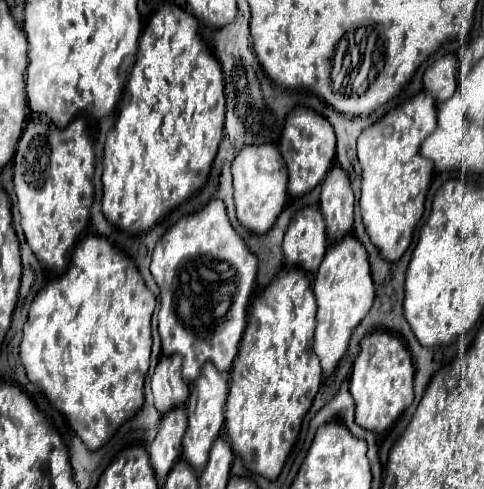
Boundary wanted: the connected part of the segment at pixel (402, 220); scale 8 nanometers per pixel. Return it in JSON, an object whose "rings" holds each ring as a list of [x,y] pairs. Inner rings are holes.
{"rings":[[[427,91],[415,96],[389,111],[383,119],[367,127],[359,141],[361,163],[361,217],[371,241],[383,251],[385,259],[397,261],[411,243],[413,229],[423,215],[425,193],[431,183],[433,163],[419,151],[421,141],[435,129],[435,97]]]}

